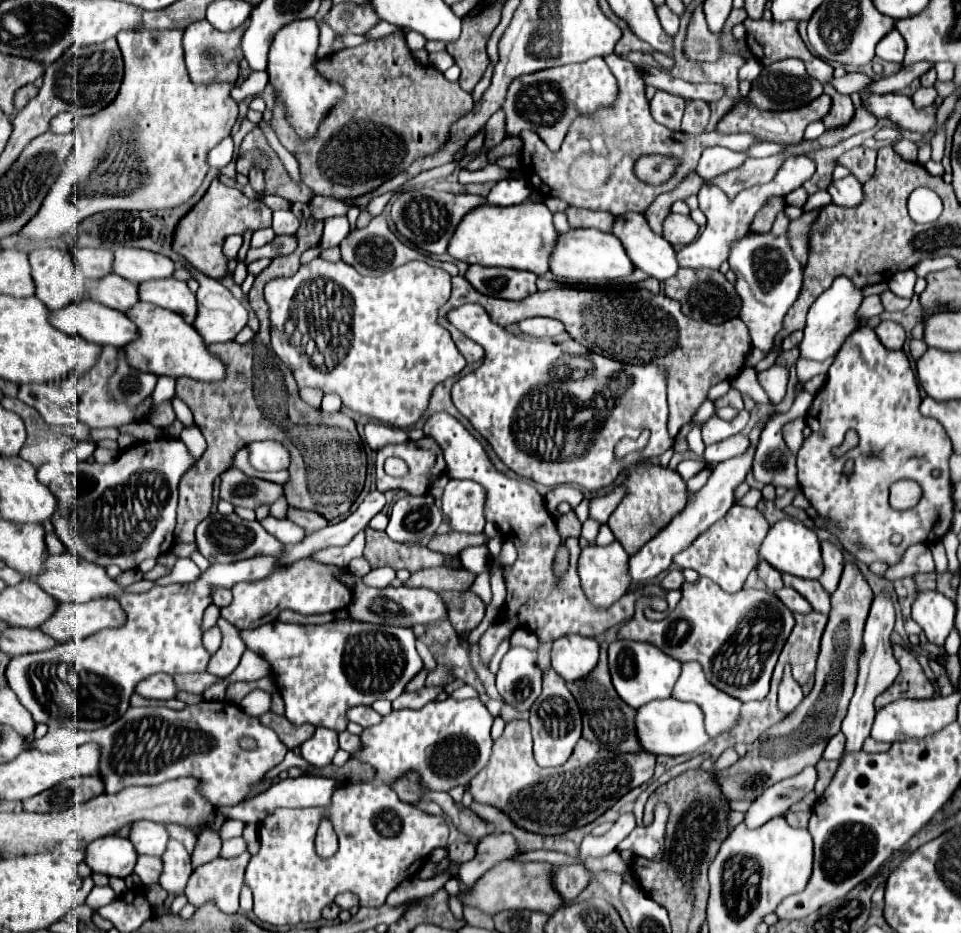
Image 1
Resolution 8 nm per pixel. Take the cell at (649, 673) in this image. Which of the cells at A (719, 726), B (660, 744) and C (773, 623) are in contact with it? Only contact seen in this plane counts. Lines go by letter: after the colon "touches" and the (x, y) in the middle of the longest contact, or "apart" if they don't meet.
A: touches (677, 680)
B: touches (653, 700)
C: touches (654, 646)

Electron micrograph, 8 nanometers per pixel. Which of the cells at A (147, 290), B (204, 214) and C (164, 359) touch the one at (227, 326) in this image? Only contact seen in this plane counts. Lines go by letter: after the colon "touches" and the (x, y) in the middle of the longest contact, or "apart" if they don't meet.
A: touches (197, 307)
B: touches (205, 274)
C: touches (200, 334)

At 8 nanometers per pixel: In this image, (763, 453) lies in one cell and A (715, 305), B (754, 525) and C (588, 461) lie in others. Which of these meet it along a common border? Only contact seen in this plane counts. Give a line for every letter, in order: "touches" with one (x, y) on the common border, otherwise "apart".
A: apart
B: apart
C: apart

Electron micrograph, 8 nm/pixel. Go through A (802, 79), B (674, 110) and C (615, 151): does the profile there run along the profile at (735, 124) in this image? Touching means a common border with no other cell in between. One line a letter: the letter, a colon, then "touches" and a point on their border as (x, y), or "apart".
A: touches (780, 110)
B: apart
C: touches (740, 132)

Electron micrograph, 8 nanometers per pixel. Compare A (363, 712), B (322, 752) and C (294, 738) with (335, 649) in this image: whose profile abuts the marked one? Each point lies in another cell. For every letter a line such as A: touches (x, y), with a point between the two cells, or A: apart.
A: touches (354, 706)
B: touches (328, 728)
C: touches (298, 725)

